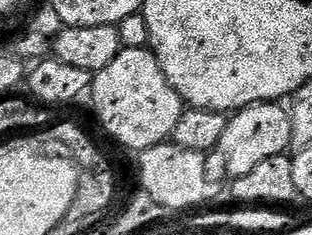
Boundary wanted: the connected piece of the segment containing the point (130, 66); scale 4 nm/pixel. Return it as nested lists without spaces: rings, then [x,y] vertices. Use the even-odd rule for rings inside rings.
[[[123,47],[104,71],[93,74],[88,97],[94,100],[94,113],[103,131],[124,148],[135,151],[169,142],[184,112],[182,96],[168,83],[156,55],[149,48]]]

